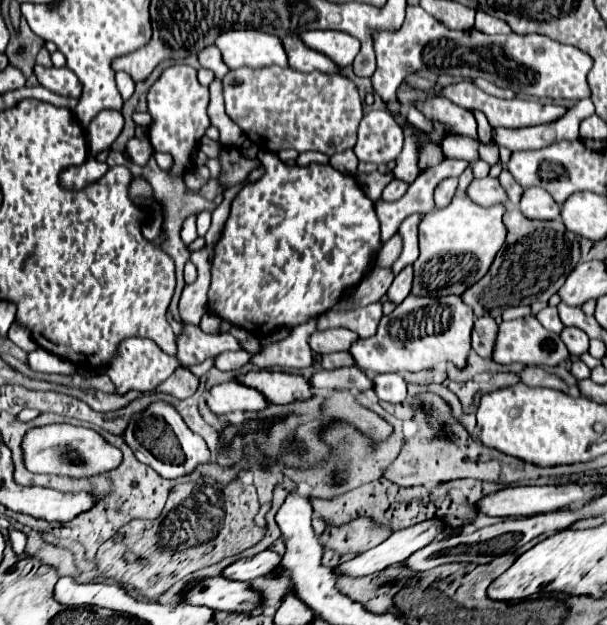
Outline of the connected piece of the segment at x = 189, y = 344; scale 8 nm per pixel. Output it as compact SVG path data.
M183 325L183 335L177 337L177 359L185 365L203 363L207 357L219 355L223 351L239 351L239 341L229 333L207 335L199 327Z

